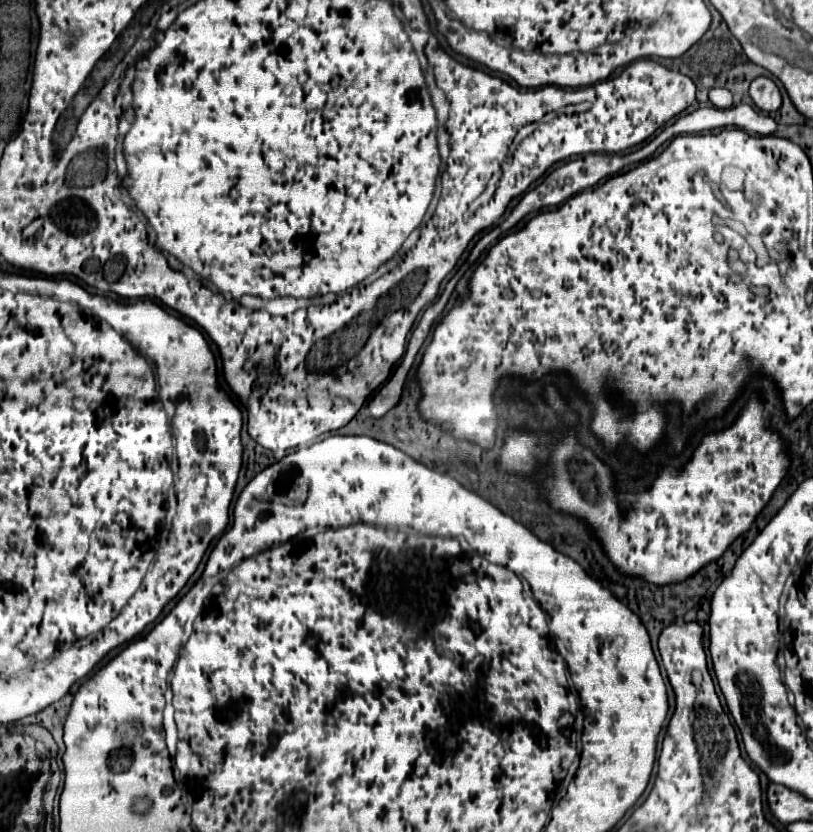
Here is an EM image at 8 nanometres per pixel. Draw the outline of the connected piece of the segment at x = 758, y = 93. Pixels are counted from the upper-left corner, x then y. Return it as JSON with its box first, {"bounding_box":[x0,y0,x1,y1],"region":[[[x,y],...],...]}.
{"bounding_box":[749,77,781,113],"region":[[[757,77],[753,83],[751,83],[751,89],[749,89],[749,97],[753,99],[753,103],[769,113],[769,111],[777,111],[781,107],[781,93],[779,93],[779,87],[769,79],[769,77]]]}

